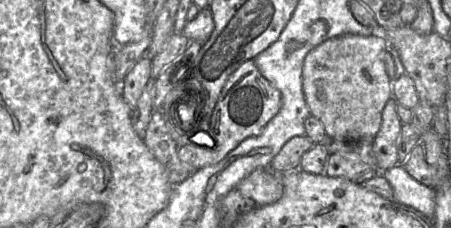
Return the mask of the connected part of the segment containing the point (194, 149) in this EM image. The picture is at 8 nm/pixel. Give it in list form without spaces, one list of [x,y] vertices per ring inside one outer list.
[[[253,59],[241,64],[226,81],[210,116],[209,133],[215,145],[186,144],[178,149],[179,159],[195,169],[212,166],[223,160],[243,140],[259,135],[281,108],[281,93],[259,72]]]

